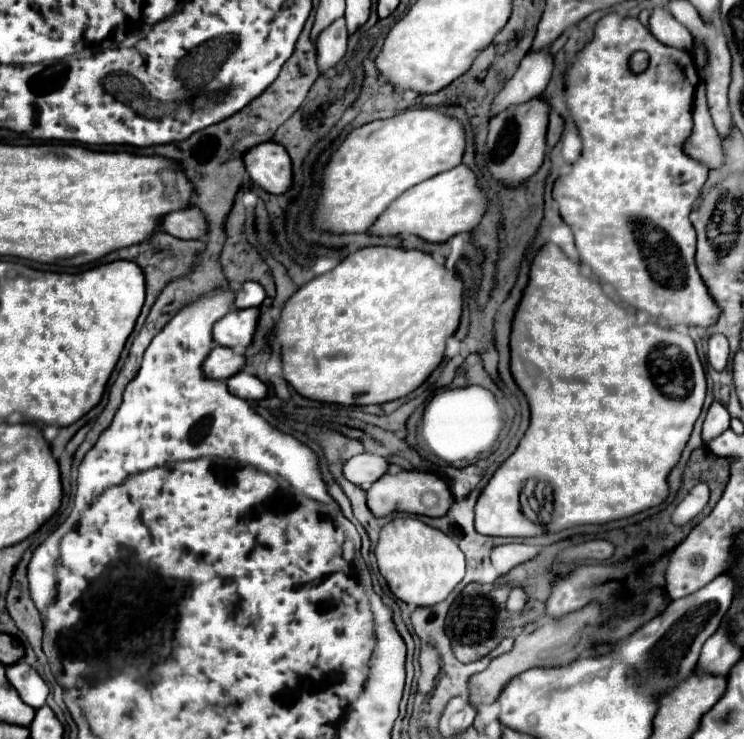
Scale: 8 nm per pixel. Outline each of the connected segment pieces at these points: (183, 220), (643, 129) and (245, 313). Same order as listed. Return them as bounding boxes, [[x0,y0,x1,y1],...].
[[160,209,206,239],[552,13,720,327],[212,309,258,349]]

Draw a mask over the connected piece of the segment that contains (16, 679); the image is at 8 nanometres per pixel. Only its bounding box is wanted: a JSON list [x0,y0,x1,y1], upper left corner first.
[6,661,50,709]

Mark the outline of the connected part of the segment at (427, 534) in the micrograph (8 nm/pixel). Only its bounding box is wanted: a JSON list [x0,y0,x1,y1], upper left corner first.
[376,517,464,607]

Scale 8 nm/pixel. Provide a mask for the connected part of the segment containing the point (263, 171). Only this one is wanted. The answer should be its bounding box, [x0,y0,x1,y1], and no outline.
[244,141,292,195]

